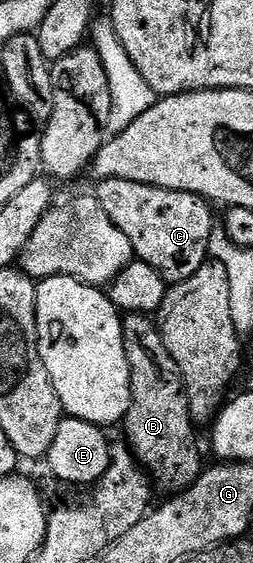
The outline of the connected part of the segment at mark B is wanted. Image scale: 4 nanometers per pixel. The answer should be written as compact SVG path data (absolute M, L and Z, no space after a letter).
M123 314L123 343L125 344L125 356L129 360L129 372L131 373L131 403L127 409L127 416L121 423L121 429L127 433L125 438L126 445L131 447L131 452L139 465L147 471L152 483L156 487L159 486L163 490L168 490L166 493L171 496L178 495L180 492L187 490L191 485L199 479L199 475L205 469L203 458L199 455L199 446L195 443L195 430L193 419L191 417L191 405L187 399L187 389L183 387L183 377L181 376L181 368L177 368L177 360L173 360L173 356L169 356L169 348L165 348L165 340L161 340L161 332L159 331L158 321L149 314Z

